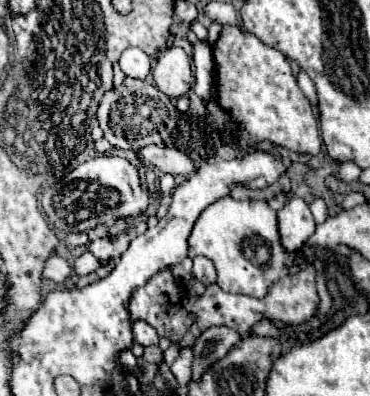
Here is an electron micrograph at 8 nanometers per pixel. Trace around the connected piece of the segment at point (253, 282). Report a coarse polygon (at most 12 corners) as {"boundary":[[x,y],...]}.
{"boundary":[[264,200],[210,204],[188,258],[214,262],[222,290],[262,298],[298,272]]}

